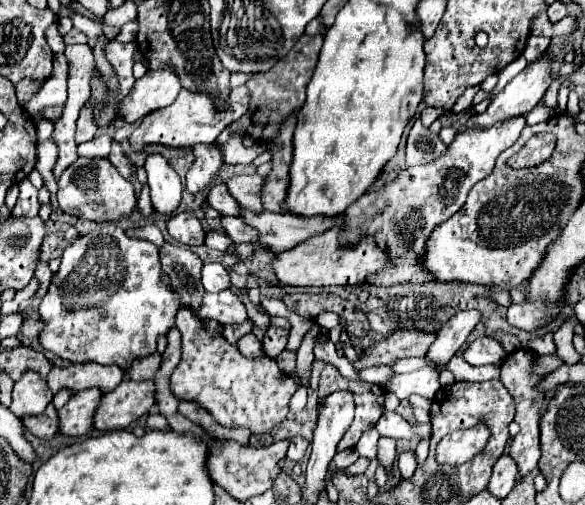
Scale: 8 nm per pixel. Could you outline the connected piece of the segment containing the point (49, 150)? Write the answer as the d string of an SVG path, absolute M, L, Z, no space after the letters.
M51 138L45 142L39 142L37 144L37 166L35 166L35 170L39 170L39 174L43 176L43 182L51 194L55 194L55 190L57 190L57 182L53 176L55 160L57 160L57 144Z

